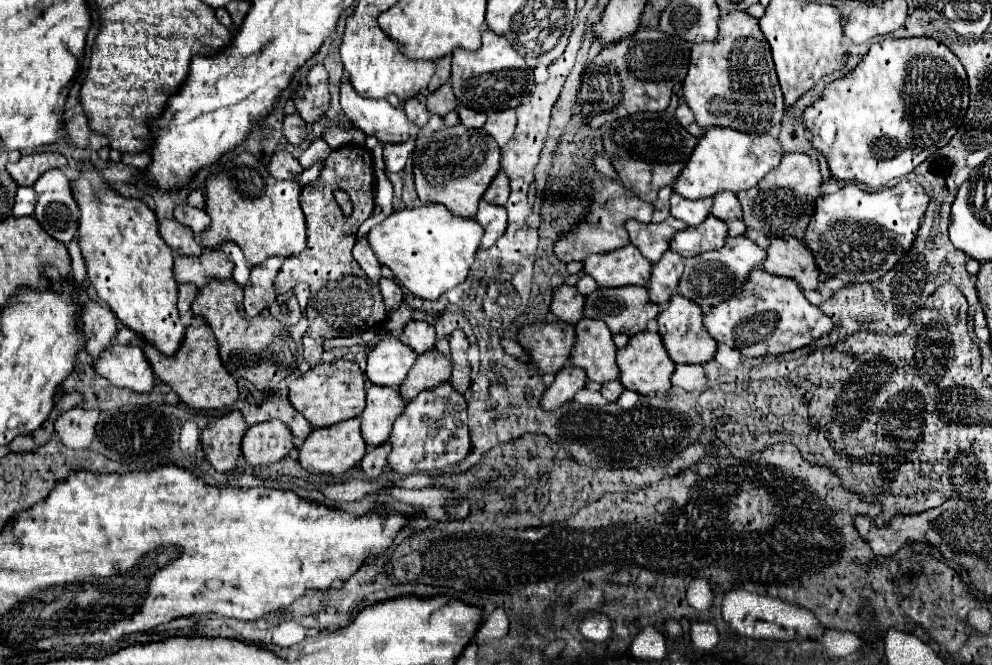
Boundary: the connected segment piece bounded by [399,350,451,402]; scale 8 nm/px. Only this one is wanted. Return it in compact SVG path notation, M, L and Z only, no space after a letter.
M429 350L417 358L413 368L409 370L409 376L399 386L401 398L409 402L421 390L429 390L435 388L437 384L447 382L449 376L451 376L451 360L437 350Z

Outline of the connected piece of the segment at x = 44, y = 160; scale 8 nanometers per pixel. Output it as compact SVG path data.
M39 152L39 154L23 156L19 162L9 164L7 172L19 186L33 186L43 172L51 168L65 168L65 166L67 166L67 160L63 154Z

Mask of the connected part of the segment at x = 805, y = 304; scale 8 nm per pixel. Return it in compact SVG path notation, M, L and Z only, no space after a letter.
M763 270L749 272L739 296L733 296L705 312L703 324L713 340L739 350L743 356L791 352L811 344L833 328L831 318L807 300L793 280L785 280L783 276L773 276Z

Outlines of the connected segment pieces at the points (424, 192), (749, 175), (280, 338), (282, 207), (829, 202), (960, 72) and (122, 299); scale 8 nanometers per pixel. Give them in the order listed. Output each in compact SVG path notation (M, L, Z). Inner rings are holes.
M463 124L427 134L421 130L413 150L417 194L423 204L439 202L447 206L455 216L475 218L481 196L499 172L499 158L499 146L485 130L465 128Z
M709 128L699 138L685 168L681 170L681 176L677 176L671 188L685 198L707 198L723 190L737 194L757 186L757 182L779 164L781 156L781 144L771 134L749 136L743 132L733 132L733 128Z
M211 280L205 288L199 290L191 310L195 316L205 318L205 322L215 332L215 338L219 342L219 356L225 368L231 372L231 376L245 378L257 390L267 392L277 388L277 384L289 374L293 374L303 362L301 336L305 334L307 320L301 318L299 324L287 328L279 324L279 320L275 320L271 314L245 318L241 302L243 302L243 290L233 280L225 282Z
M241 152L207 182L205 212L211 216L211 226L201 234L201 246L217 250L223 242L235 242L243 250L249 266L257 266L271 256L287 258L303 252L305 218L299 206L299 196L299 182L277 182L255 156Z
M911 180L879 192L863 192L859 186L847 184L835 194L815 200L803 244L815 254L815 264L823 278L835 276L845 284L873 282L889 272L909 250L927 202L929 196L925 190Z
M887 38L873 44L847 76L825 86L823 94L803 110L803 124L811 132L813 148L827 158L831 176L877 190L895 178L907 176L937 148L943 148L961 126L967 104L969 88L965 80L965 68L945 44L933 38ZM913 58L917 58L917 70L909 68ZM905 78L909 94L907 104L903 100Z
M85 164L81 178L73 184L73 194L81 210L79 246L83 250L89 284L95 288L97 298L103 300L111 308L111 312L117 316L117 320L123 326L127 326L137 336L147 340L161 354L173 356L183 342L185 326L181 324L181 318L177 312L177 282L173 278L173 250L161 240L153 210L139 200L127 200L121 194L113 192L103 182L101 174L95 170L93 164Z

